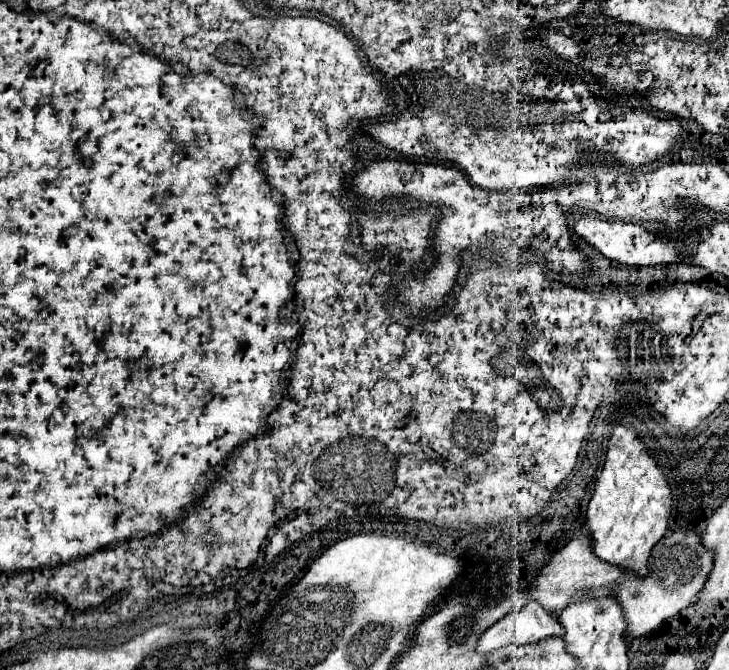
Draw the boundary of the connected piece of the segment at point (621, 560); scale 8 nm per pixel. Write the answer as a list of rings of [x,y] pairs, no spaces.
[[[615,425],[613,437],[607,445],[605,465],[595,481],[595,491],[587,507],[587,531],[591,537],[593,553],[621,569],[631,569],[645,577],[647,559],[651,549],[667,533],[671,515],[671,489],[651,459],[645,445],[627,425]]]

